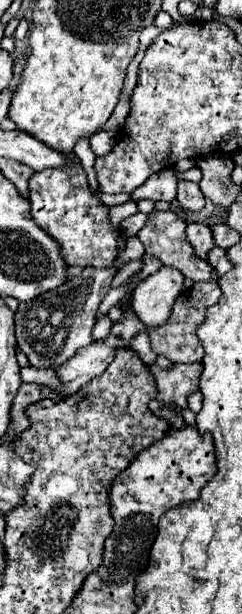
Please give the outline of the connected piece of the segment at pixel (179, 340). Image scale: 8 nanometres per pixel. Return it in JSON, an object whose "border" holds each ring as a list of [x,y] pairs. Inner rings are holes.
{"border":[[[214,271],[212,279],[206,283],[194,283],[192,289],[186,289],[174,303],[172,307],[172,315],[168,317],[168,321],[160,327],[150,327],[148,329],[148,337],[150,337],[150,345],[152,351],[156,355],[162,355],[166,359],[170,359],[172,363],[198,363],[204,357],[204,349],[200,347],[196,329],[204,323],[206,319],[206,309],[216,305],[220,299],[222,291],[218,287],[218,275]]]}

